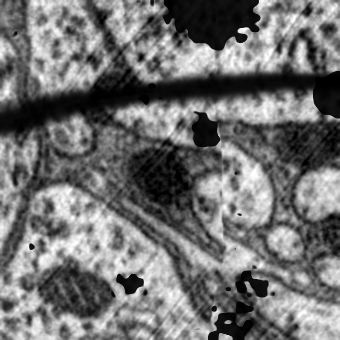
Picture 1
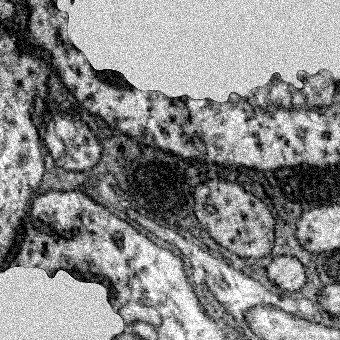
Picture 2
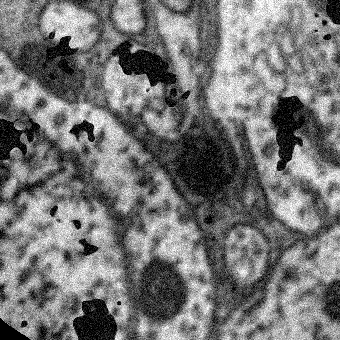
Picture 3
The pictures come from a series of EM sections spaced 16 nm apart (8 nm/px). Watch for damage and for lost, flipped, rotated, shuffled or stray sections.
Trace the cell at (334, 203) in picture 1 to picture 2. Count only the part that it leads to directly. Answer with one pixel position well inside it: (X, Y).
(329, 228)

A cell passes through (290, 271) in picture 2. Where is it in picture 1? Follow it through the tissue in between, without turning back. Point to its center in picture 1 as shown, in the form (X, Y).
(285, 243)

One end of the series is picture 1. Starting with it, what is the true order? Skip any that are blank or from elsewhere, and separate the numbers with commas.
1, 3, 2

